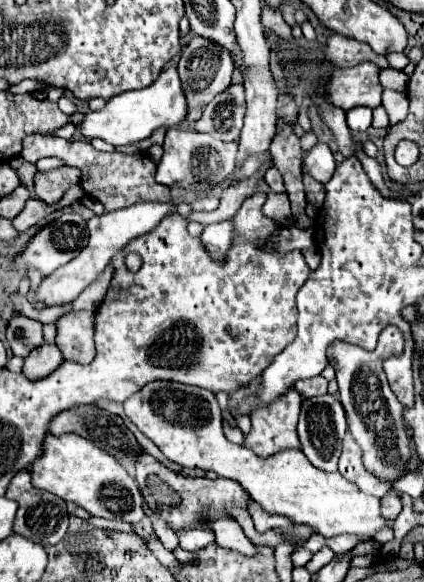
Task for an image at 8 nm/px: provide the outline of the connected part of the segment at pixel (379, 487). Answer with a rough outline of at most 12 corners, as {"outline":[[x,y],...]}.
{"outline":[[351,435],[343,439],[339,473],[361,491],[383,497],[391,489],[365,469]]}

